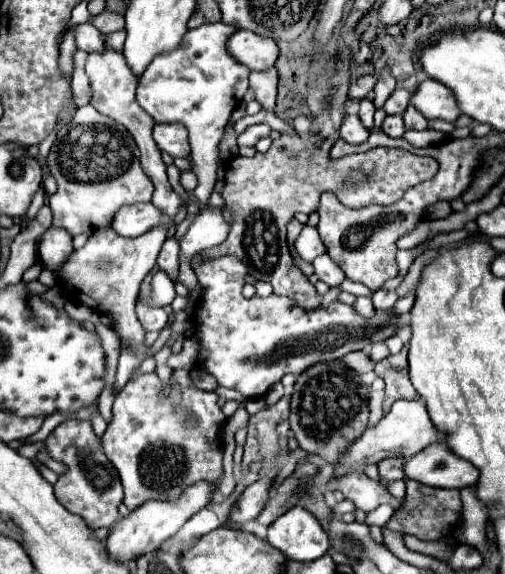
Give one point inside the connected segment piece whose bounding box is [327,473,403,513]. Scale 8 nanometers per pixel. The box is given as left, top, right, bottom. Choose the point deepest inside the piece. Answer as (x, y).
(357, 487)

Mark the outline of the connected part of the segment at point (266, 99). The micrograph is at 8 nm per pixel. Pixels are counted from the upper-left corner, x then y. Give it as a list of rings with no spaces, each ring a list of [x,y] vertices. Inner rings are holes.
[[[277,69],[253,71],[249,75],[249,89],[255,95],[255,101],[261,103],[261,109],[273,111],[275,97],[277,97]]]

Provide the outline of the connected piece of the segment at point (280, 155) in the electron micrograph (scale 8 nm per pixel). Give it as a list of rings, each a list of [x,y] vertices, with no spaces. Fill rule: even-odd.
[[[281,135],[277,141],[273,141],[271,149],[267,153],[257,153],[255,157],[233,157],[229,161],[229,167],[225,171],[225,185],[221,191],[221,197],[225,201],[225,211],[233,215],[233,225],[229,231],[229,237],[209,249],[203,251],[203,255],[237,255],[249,269],[249,275],[253,275],[259,281],[271,283],[275,295],[285,295],[293,299],[299,307],[305,311],[321,307],[319,295],[315,287],[307,281],[307,277],[297,271],[293,265],[293,259],[289,255],[287,239],[285,239],[285,227],[289,219],[295,215],[295,211],[315,211],[319,197],[323,191],[333,191],[341,197],[341,201],[349,207],[365,207],[369,203],[389,205],[401,199],[401,195],[421,183],[431,179],[433,175],[365,175],[361,183],[347,185],[349,175],[349,163],[347,157],[343,159],[329,159],[329,141],[319,141],[315,135],[309,139],[309,145],[305,145],[299,135]]]

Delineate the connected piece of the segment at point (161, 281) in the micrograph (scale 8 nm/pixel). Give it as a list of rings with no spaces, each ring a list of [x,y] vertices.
[[[159,271],[153,275],[151,281],[151,291],[145,297],[139,297],[139,301],[143,305],[151,305],[151,307],[165,307],[175,299],[175,287],[173,281],[167,277],[167,273]]]

